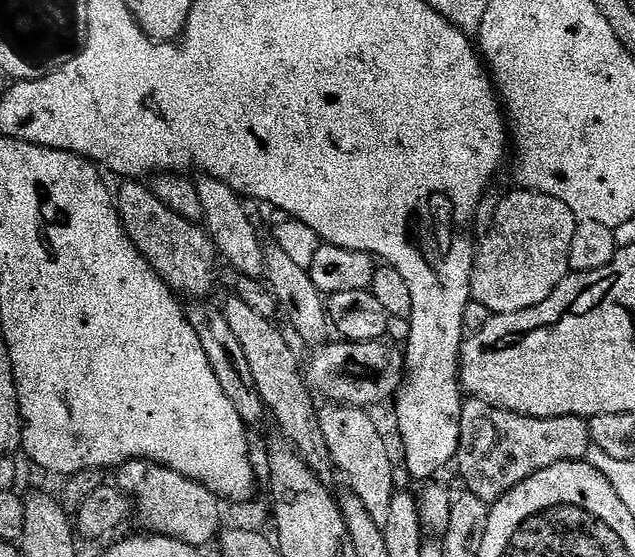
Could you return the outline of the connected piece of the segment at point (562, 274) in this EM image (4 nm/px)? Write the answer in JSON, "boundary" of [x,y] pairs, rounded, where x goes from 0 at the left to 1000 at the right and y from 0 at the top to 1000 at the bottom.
{"boundary":[[[817,343],[803,346],[794,361],[780,368],[778,377],[787,388],[776,379],[772,391],[781,397],[781,417],[800,417],[800,402],[869,402],[869,424],[857,424],[857,431],[869,431],[869,438],[800,438],[800,424],[781,424],[781,417],[773,417],[775,424],[765,415],[761,418],[746,452],[743,539],[762,553],[770,553],[770,562],[783,567],[809,564],[860,542],[860,535],[866,535],[876,515],[896,494],[901,440],[894,431],[906,436],[910,429],[910,397],[898,370],[891,370],[891,363],[879,363],[879,355],[866,355],[852,345]]]}

